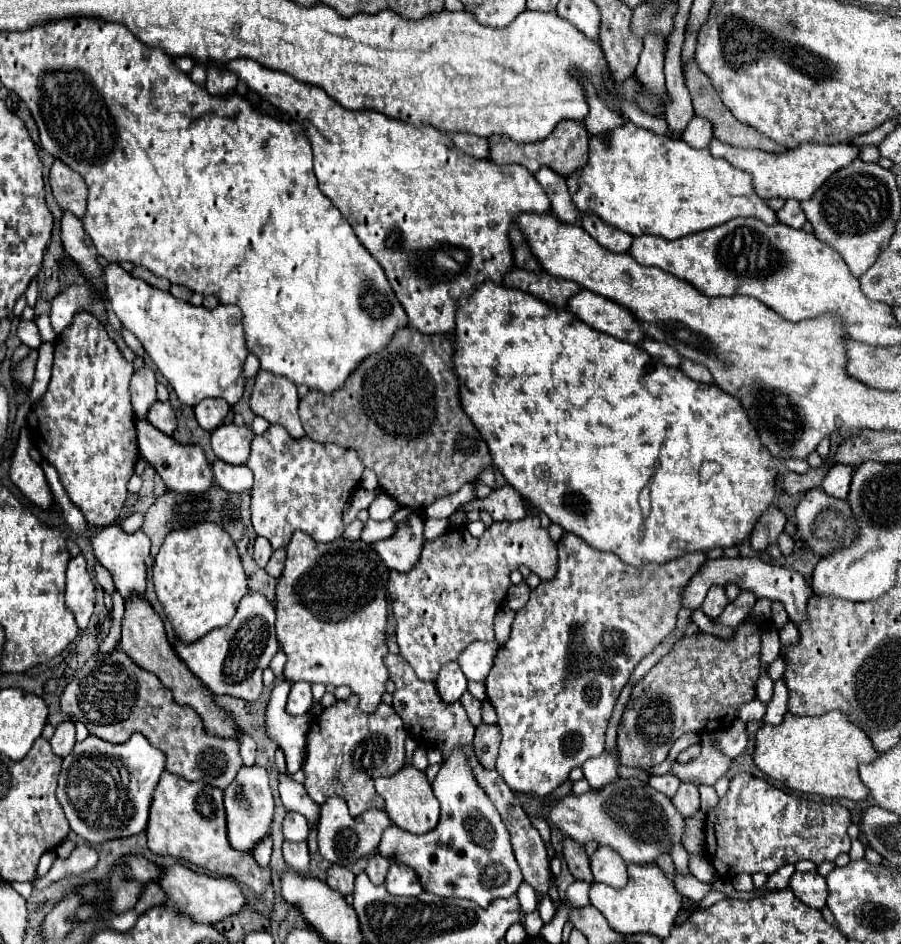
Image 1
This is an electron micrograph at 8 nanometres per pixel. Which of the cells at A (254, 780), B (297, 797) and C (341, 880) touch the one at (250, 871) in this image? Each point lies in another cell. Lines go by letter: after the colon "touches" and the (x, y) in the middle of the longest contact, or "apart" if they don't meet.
A: touches (226, 828)
B: apart
C: apart

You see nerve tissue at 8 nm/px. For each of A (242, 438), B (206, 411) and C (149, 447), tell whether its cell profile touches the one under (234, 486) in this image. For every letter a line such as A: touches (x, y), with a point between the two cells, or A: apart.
A: touches (230, 463)
B: apart
C: touches (212, 473)

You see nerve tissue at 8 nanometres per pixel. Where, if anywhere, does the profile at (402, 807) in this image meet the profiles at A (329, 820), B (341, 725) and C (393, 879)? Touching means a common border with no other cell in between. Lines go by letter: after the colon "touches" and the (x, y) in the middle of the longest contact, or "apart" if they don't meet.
A: touches (388, 816)
B: touches (376, 789)
C: apart

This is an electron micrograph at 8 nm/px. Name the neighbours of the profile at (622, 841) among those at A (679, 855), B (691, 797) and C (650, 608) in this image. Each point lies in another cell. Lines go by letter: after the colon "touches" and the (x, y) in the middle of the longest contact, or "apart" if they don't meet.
A: touches (672, 845)
B: touches (676, 809)
C: touches (534, 795)

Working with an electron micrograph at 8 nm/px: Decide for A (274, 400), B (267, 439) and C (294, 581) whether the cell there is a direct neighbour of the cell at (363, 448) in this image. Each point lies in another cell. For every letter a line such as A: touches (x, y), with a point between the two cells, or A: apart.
A: touches (300, 417)
B: touches (340, 446)
C: apart

